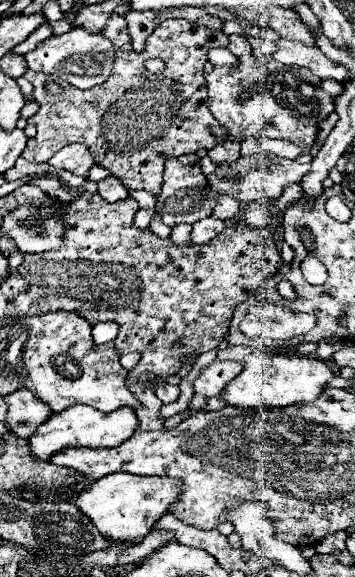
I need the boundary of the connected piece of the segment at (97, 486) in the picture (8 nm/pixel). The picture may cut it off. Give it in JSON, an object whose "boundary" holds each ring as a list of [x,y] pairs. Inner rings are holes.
{"boundary":[[[108,474],[96,480],[90,488],[86,488],[76,506],[94,522],[94,526],[102,532],[102,536],[110,536],[110,540],[120,544],[138,544],[142,542],[154,524],[170,512],[170,506],[182,494],[182,480],[170,476],[136,476],[136,474]]]}

